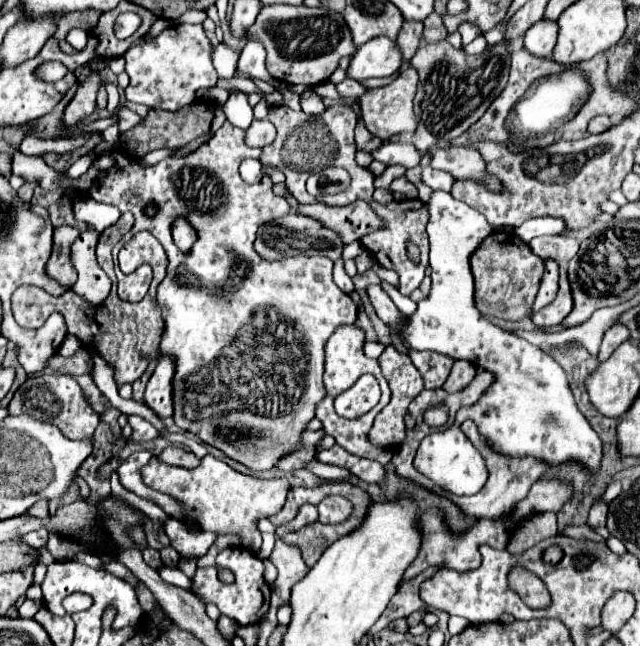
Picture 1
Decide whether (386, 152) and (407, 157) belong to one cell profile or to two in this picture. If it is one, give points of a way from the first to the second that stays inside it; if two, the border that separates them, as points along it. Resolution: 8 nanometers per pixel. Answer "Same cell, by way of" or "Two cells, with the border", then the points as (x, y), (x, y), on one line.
Same cell, by way of (397, 152)

